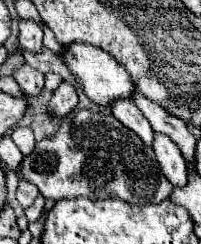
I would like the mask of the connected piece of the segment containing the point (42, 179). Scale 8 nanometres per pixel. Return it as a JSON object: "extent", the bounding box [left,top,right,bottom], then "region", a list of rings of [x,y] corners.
{"extent":[21,111,173,205],"region":[[[77,111],[65,117],[59,131],[51,139],[35,145],[21,163],[21,177],[37,185],[45,199],[109,199],[119,197],[133,205],[157,205],[169,199],[173,185],[165,175],[159,175],[159,163],[149,145],[145,145],[131,129],[117,123],[111,113]]]}

